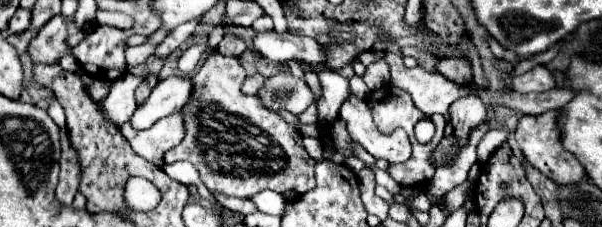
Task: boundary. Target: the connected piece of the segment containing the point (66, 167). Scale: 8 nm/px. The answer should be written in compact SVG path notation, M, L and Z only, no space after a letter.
M60 129L60 145L62 145L62 157L60 157L60 181L56 187L56 199L62 205L72 205L72 199L78 193L80 183L80 161L78 151L72 147L66 129Z

